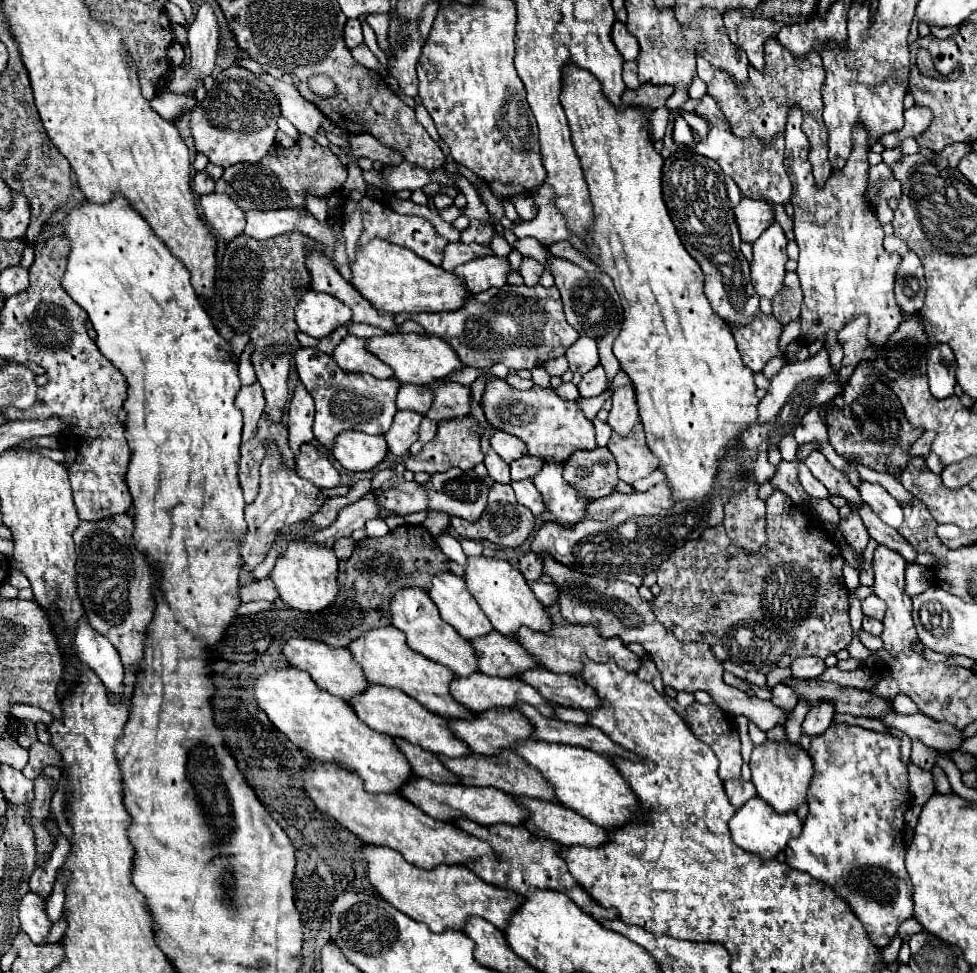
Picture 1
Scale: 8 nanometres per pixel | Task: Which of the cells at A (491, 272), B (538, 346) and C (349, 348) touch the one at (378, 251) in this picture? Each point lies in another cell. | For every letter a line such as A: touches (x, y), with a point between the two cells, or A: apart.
A: touches (461, 282)
B: touches (433, 311)
C: apart

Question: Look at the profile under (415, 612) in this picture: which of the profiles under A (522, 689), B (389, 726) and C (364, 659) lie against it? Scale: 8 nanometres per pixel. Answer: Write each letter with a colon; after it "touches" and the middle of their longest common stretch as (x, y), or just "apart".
A: touches (466, 675)
B: apart
C: touches (421, 653)

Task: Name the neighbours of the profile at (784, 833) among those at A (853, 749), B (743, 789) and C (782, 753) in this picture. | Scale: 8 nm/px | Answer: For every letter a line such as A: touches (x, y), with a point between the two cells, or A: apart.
A: touches (795, 837)
B: touches (746, 802)
C: touches (772, 807)

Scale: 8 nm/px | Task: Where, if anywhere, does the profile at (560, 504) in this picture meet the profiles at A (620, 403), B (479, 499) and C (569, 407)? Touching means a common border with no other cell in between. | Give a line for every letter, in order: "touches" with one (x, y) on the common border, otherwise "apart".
A: apart
B: apart
C: touches (553, 461)

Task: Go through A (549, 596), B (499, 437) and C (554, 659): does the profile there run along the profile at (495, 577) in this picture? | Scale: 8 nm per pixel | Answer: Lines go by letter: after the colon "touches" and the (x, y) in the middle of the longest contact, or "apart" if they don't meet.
A: touches (534, 595)
B: apart
C: touches (532, 629)

